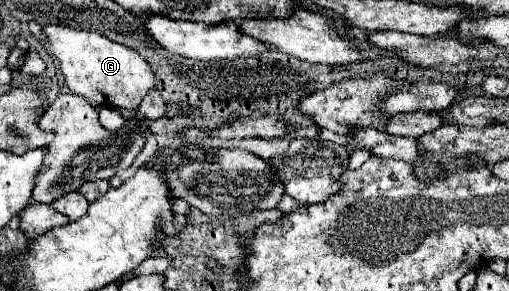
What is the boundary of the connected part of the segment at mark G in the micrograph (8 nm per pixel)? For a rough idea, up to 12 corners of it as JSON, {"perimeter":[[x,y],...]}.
{"perimeter":[[42,26],[72,94],[134,112],[156,84],[136,50]]}

